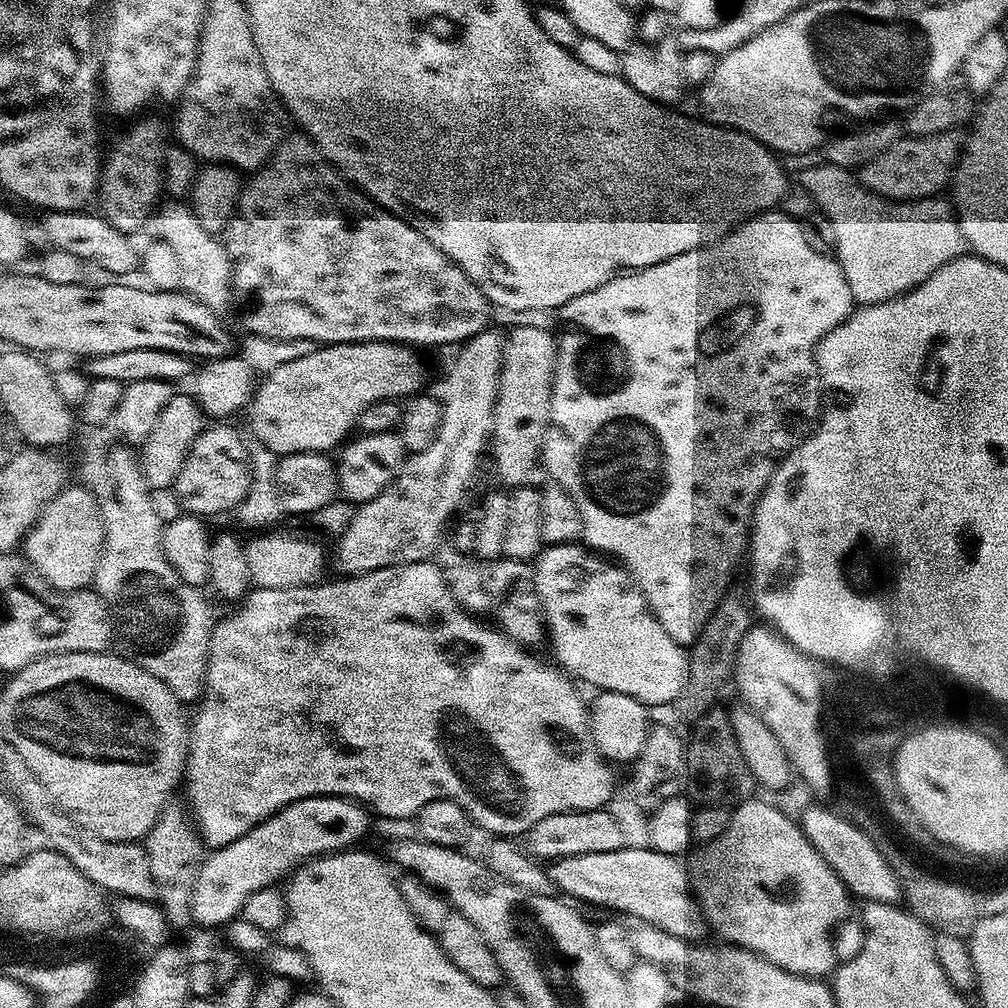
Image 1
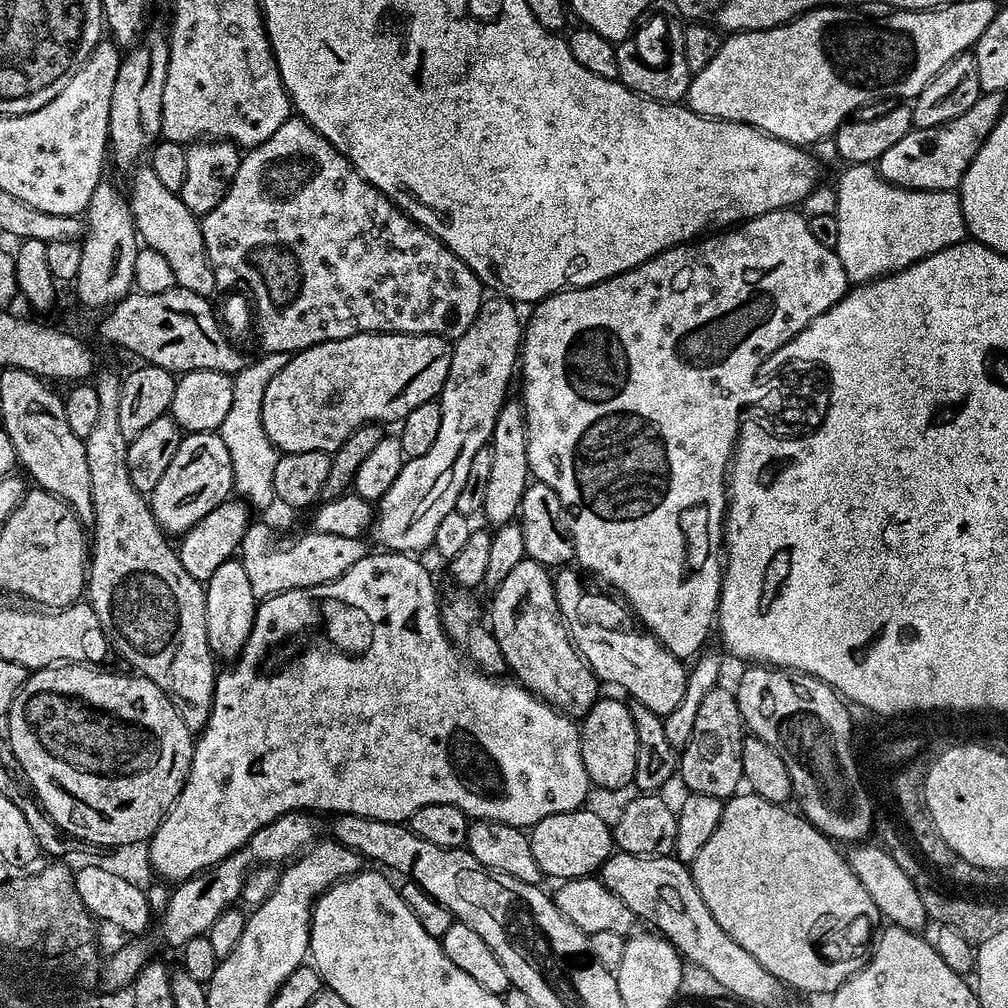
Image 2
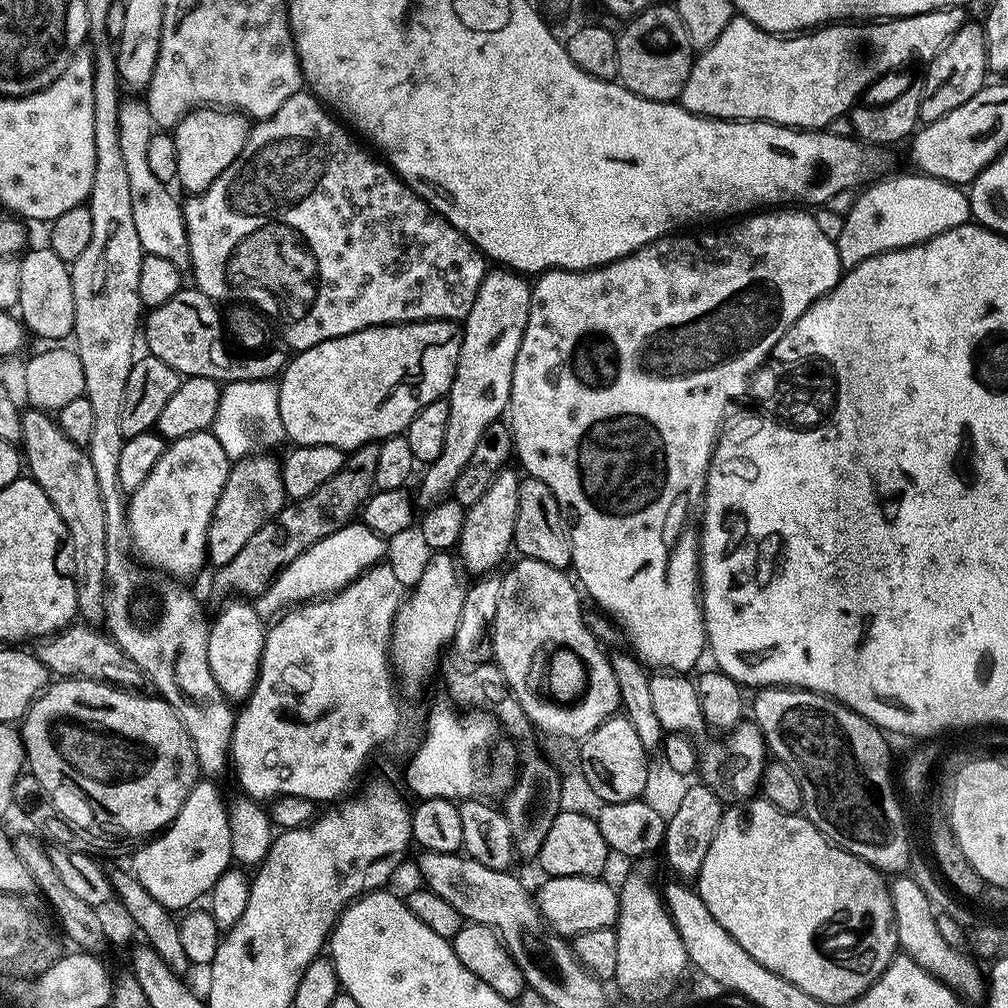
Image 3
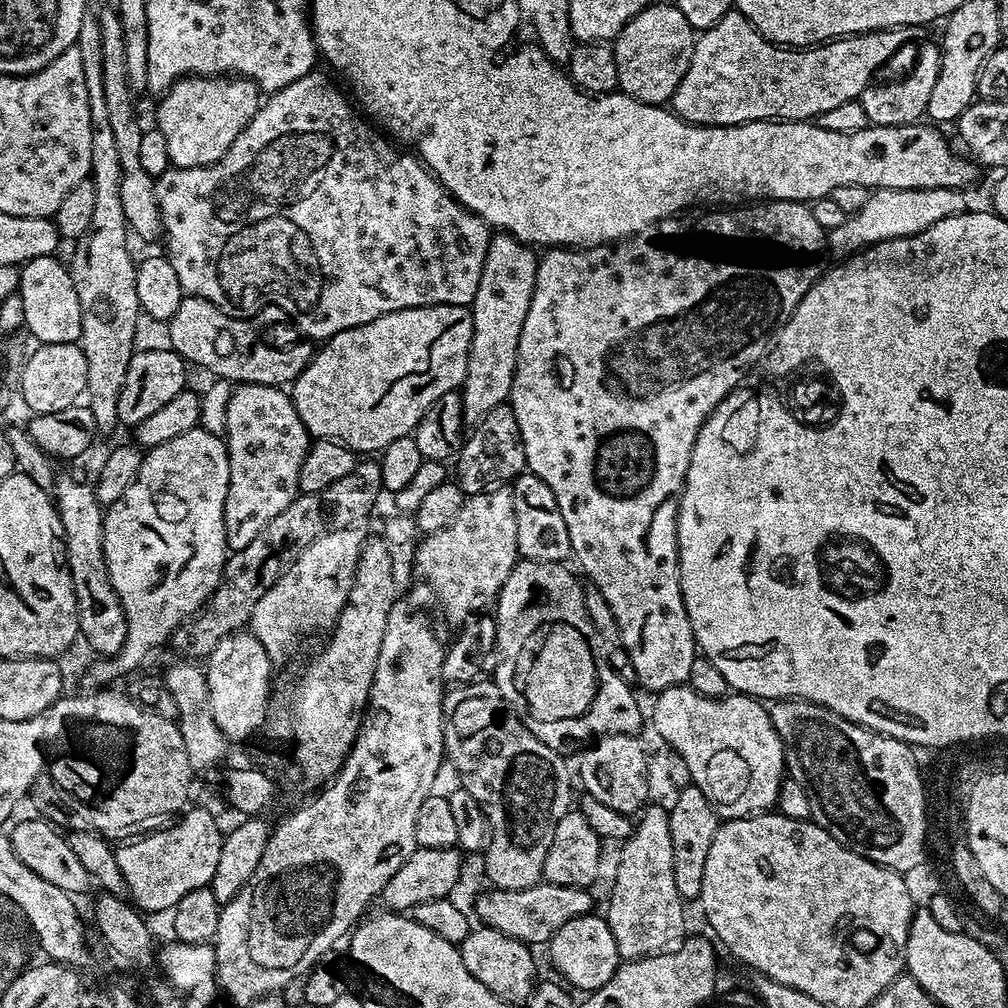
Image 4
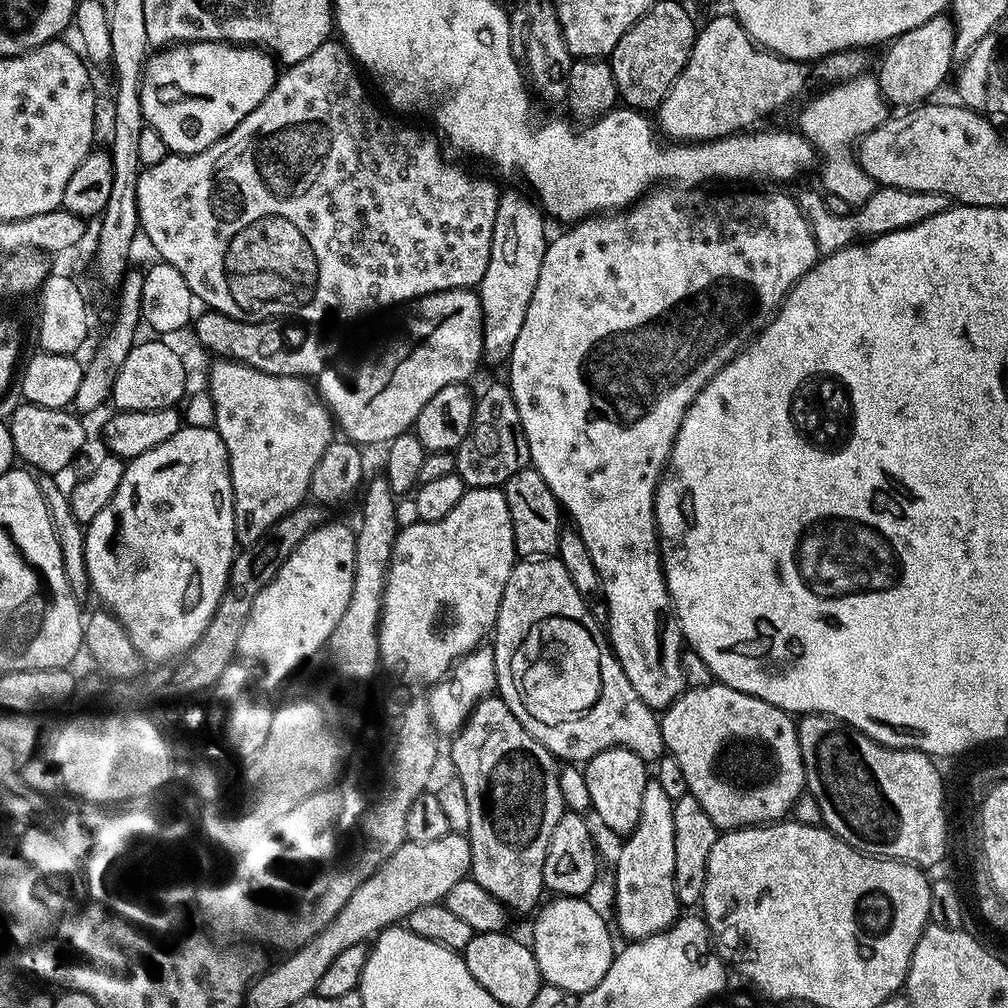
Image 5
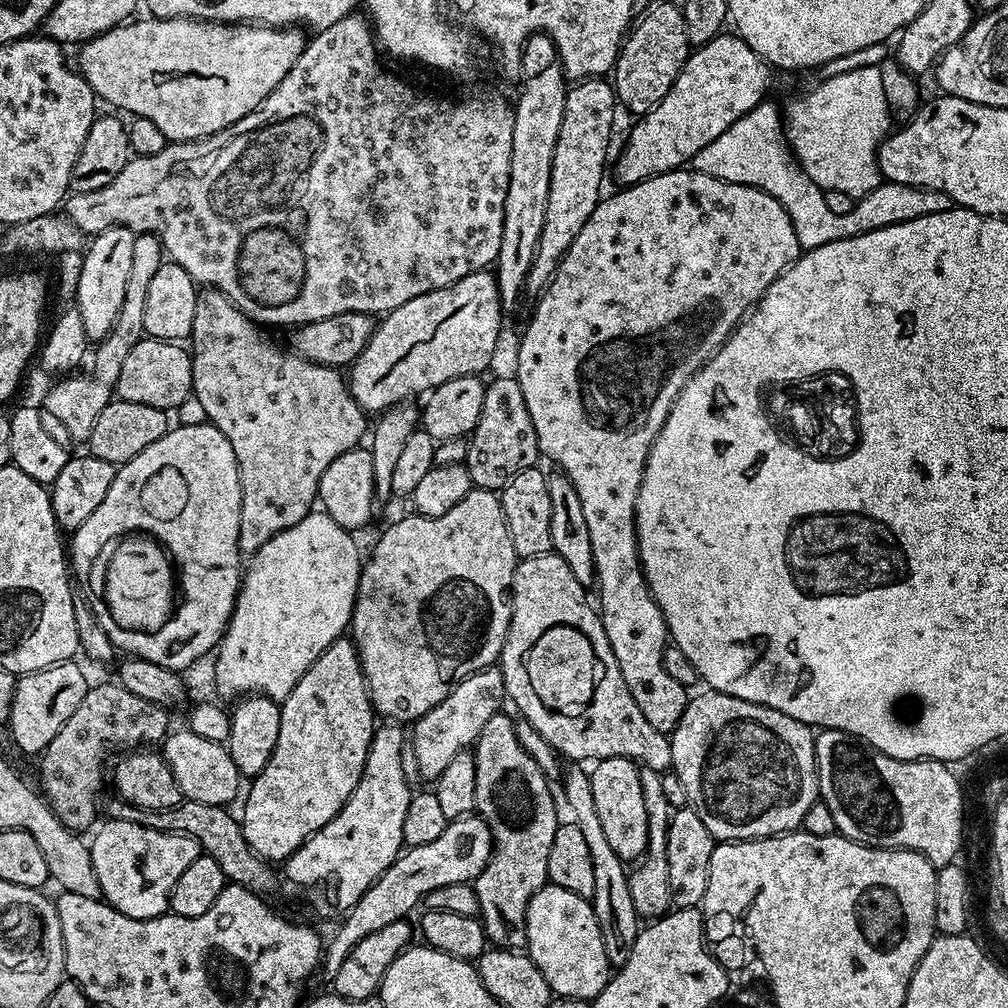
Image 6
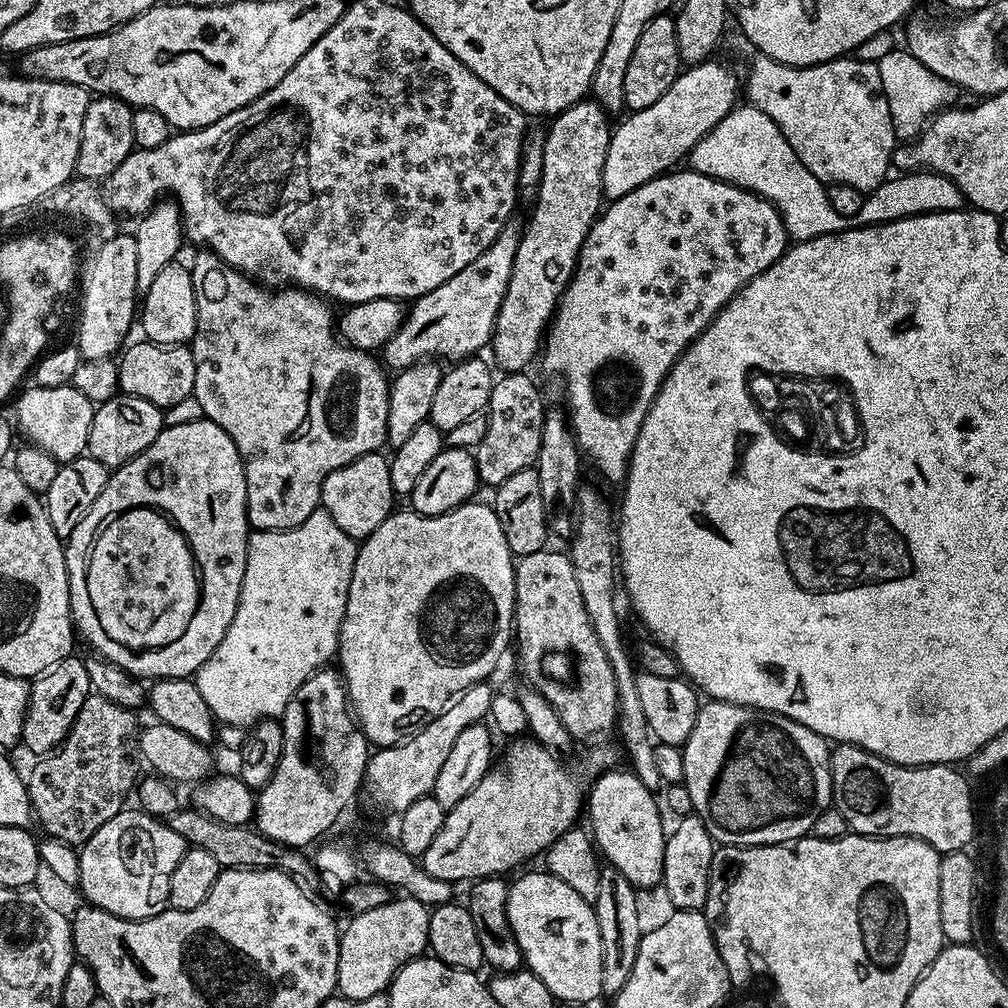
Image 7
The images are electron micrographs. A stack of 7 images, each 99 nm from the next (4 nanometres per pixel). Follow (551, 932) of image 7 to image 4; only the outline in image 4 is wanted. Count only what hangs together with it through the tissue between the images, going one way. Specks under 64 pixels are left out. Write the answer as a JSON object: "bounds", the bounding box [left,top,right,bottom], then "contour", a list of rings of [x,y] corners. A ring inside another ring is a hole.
{"bounds":[546,915,622,994],"contour":[[[596,915],[579,916],[566,922],[566,926],[554,933],[546,945],[546,951],[552,955],[553,966],[565,976],[563,979],[573,989],[581,988],[581,993],[584,994],[606,986],[606,982],[610,982],[610,978],[622,963],[610,926],[603,915]]]}

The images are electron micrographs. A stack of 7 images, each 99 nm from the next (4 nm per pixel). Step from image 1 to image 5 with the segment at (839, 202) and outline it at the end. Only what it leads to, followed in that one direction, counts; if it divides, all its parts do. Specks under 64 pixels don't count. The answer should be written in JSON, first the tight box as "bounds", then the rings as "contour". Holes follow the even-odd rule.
{"bounds":[798,187,950,254],"contour":[[[877,187],[875,194],[866,203],[859,205],[850,214],[846,214],[846,218],[841,218],[826,210],[824,196],[819,191],[816,192],[802,193],[798,196],[798,203],[802,214],[808,219],[808,225],[814,234],[816,251],[820,254],[837,252],[850,244],[857,243],[861,238],[881,236],[887,232],[909,228],[938,214],[950,204],[948,197],[940,196],[936,192],[907,192],[901,188]]]}

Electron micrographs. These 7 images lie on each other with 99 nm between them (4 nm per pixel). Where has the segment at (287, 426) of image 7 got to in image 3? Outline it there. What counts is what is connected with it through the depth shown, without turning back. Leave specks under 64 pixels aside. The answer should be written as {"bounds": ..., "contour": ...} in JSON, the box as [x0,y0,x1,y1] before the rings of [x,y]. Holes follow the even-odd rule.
{"bounds":[207,454,286,569],"contour":[[[253,454],[244,460],[235,461],[231,465],[226,486],[222,486],[222,494],[214,506],[214,514],[208,527],[207,563],[213,569],[218,569],[253,536],[257,530],[262,530],[266,522],[270,522],[283,509],[286,503],[282,482],[281,461],[275,460],[272,454]]]}

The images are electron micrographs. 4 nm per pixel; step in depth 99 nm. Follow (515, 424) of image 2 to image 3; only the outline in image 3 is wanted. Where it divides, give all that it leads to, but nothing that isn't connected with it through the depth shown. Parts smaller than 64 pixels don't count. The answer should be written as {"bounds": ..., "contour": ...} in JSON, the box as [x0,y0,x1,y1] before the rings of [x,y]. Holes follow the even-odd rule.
{"bounds":[458,467,521,573],"contour":[[[515,467],[503,468],[498,478],[490,482],[490,490],[486,490],[486,494],[482,494],[482,498],[478,498],[478,502],[474,502],[474,506],[465,511],[458,556],[469,573],[491,573],[507,558],[508,551],[513,551],[512,539],[514,522],[518,518],[518,486],[521,479],[521,473]]]}

